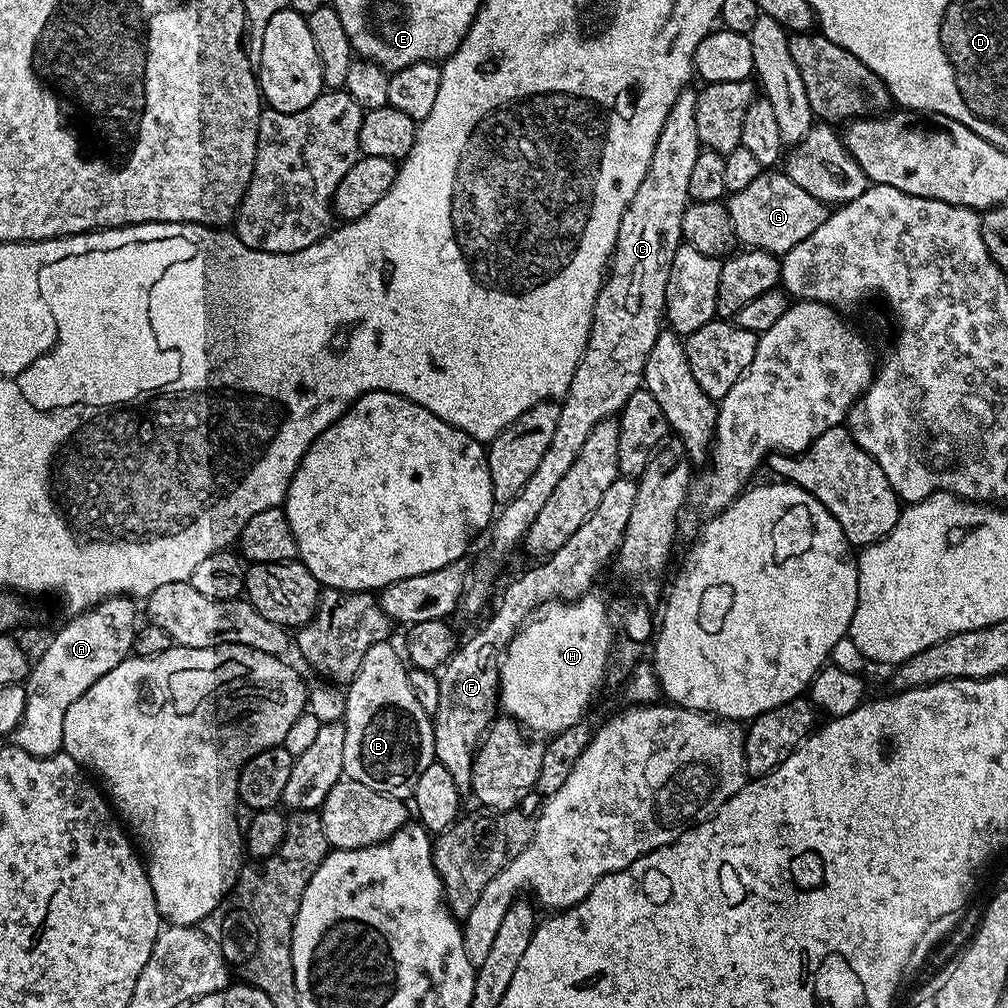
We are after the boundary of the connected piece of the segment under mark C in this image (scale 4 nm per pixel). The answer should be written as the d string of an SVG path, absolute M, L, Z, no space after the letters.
M691 90L681 92L680 97L670 106L670 114L666 114L666 122L662 134L658 134L658 142L654 146L654 154L650 166L646 170L646 178L642 178L642 186L634 190L634 198L630 198L630 206L622 214L622 222L618 226L618 238L610 261L610 271L600 286L600 293L596 299L596 305L592 311L592 329L586 342L586 350L578 362L578 370L574 370L574 378L570 378L570 390L559 401L560 417L558 427L554 430L554 439L542 456L542 462L538 464L538 470L530 476L530 482L522 486L519 492L509 504L499 509L498 515L490 525L492 541L488 544L488 553L474 564L471 573L471 583L464 589L462 601L463 611L480 612L488 595L492 592L492 579L500 572L500 563L521 545L527 536L530 526L542 514L542 506L554 494L558 482L562 482L566 470L574 466L574 458L582 454L582 446L586 438L590 438L590 430L598 426L603 420L615 417L620 409L626 406L630 394L637 392L644 383L644 371L646 370L646 358L650 350L654 350L654 342L662 331L664 315L664 299L666 298L666 282L670 278L670 266L678 246L682 242L684 231L682 230L682 218L684 211L688 209L690 190L690 174L698 154L702 151L702 145L698 138L698 122L696 121L697 93Z

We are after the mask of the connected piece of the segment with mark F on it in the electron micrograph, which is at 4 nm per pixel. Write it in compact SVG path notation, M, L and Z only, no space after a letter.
M618 478L610 482L594 514L590 514L590 518L586 518L574 534L570 534L558 551L533 563L536 564L533 568L526 569L517 580L510 581L492 617L465 644L463 641L444 664L438 676L438 710L432 716L435 763L446 766L462 790L471 789L472 759L476 757L476 749L492 721L498 716L500 662L508 651L509 642L538 606L551 600L571 602L593 591L595 584L592 583L599 578L600 571L607 564L609 567L620 551L620 543L626 534L626 522L630 522L630 513L634 511L634 498L638 498L636 485L637 481L632 478Z

